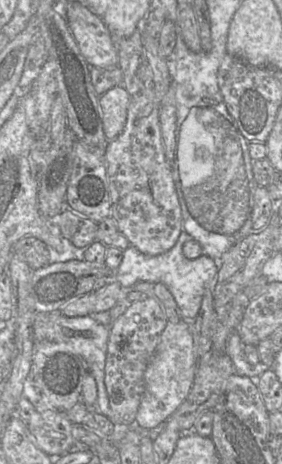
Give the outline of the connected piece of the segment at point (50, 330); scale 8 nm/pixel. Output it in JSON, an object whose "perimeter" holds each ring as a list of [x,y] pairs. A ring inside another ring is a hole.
{"perimeter":[[[59,311],[36,313],[33,323],[33,338],[35,342],[50,341],[66,343],[74,349],[74,353],[81,356],[88,365],[89,371],[97,386],[97,404],[95,412],[103,416],[110,416],[110,406],[105,388],[105,363],[109,339],[109,327],[112,325],[109,311],[98,312],[86,316],[67,317]]]}

